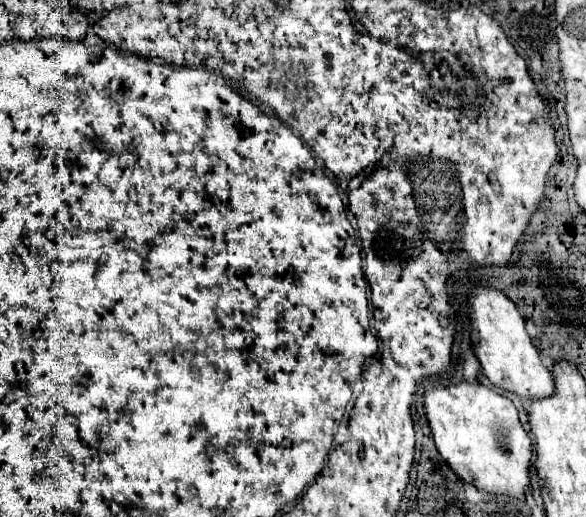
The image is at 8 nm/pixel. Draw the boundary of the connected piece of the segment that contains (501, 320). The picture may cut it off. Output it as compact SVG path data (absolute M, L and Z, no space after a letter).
M477 286L469 298L471 302L471 338L475 356L479 358L485 376L493 386L517 394L521 400L547 398L553 394L555 384L551 372L543 366L537 348L525 332L525 320L515 304L499 290Z

